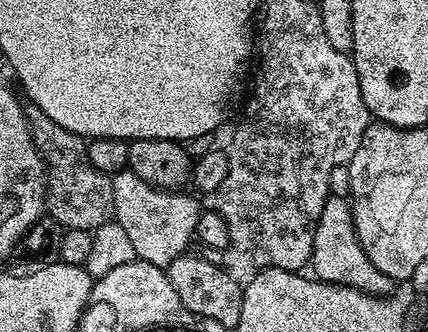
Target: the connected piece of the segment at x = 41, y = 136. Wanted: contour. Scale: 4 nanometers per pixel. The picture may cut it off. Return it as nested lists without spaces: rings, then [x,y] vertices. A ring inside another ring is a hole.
[[[29,103],[26,108],[26,115],[28,117],[28,129],[32,135],[32,141],[37,150],[40,151],[40,157],[44,159],[46,172],[50,177],[46,184],[47,215],[51,219],[58,221],[61,228],[65,230],[77,228],[78,230],[92,232],[109,223],[113,219],[114,212],[112,182],[105,173],[99,172],[90,162],[85,137],[74,134],[62,126],[58,126],[58,122],[54,122],[54,118],[46,118],[46,114],[42,114],[42,110],[37,104]]]

